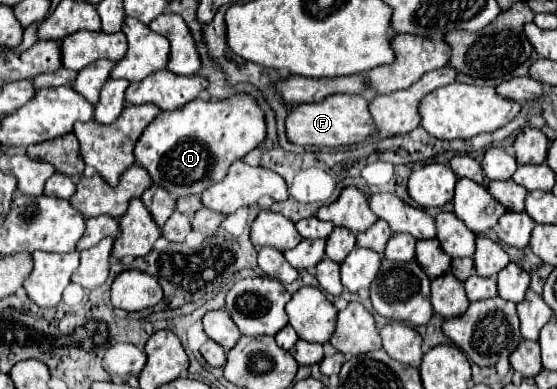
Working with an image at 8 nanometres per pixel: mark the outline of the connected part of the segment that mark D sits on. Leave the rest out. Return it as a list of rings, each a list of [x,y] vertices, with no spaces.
[[[233,95],[225,101],[195,99],[179,107],[179,111],[167,111],[167,115],[157,115],[157,119],[153,119],[153,123],[137,139],[133,153],[135,153],[135,163],[149,173],[151,181],[157,187],[163,187],[173,197],[185,197],[185,195],[201,195],[207,187],[211,187],[211,183],[217,183],[219,179],[223,179],[231,163],[243,159],[263,139],[265,139],[263,111],[257,107],[257,103],[249,95]]]

